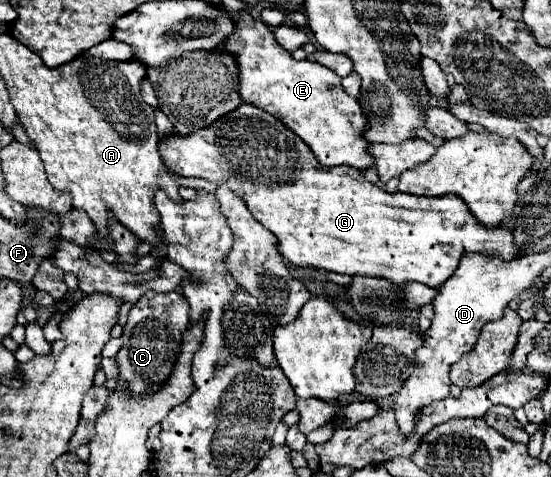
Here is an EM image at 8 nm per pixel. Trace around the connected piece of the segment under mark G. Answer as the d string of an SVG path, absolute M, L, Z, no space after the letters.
M241 104L237 110L233 110L231 114L227 114L225 118L217 120L213 126L209 128L201 128L189 136L167 136L161 140L159 144L159 150L161 150L161 156L163 156L163 164L173 170L175 174L179 176L195 176L195 178L205 178L213 184L229 184L229 188L241 196L247 204L247 208L251 210L251 214L267 228L271 230L277 240L279 240L279 252L285 260L289 260L291 264L295 266L311 266L311 268L321 268L321 270L327 270L327 272L337 272L337 274L349 274L349 276L375 276L375 278L385 278L389 280L391 284L395 286L403 286L407 282L421 282L429 288L441 288L445 284L445 280L457 270L459 266L459 260L469 254L469 252L481 252L481 254L489 254L489 256L499 256L499 258L519 258L521 256L521 246L515 244L513 240L513 232L509 226L505 224L499 224L499 226L485 226L481 224L473 214L471 210L467 208L467 204L457 196L457 194L445 194L445 196L437 196L437 198L427 198L427 196L413 196L413 194L403 194L403 192L397 192L397 194L389 194L385 190L381 190L379 186L371 184L365 180L363 172L357 170L357 168L351 168L351 166L333 166L333 168L325 168L321 166L313 152L309 150L309 146L297 136L293 134L287 126L283 126L283 122L279 118L275 118L273 114L253 106L253 104Z

